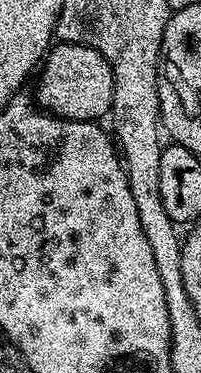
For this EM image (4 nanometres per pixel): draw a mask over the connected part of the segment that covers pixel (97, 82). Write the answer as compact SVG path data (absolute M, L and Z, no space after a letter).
M74 43L52 44L41 62L38 77L39 90L33 93L33 97L40 110L67 121L98 122L110 114L115 90L113 71L106 59L93 47Z

